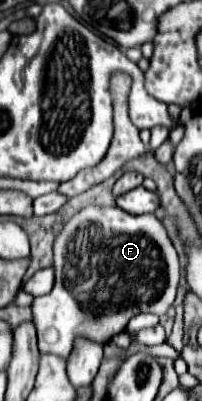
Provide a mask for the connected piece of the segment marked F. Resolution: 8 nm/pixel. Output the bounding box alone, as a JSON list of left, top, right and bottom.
[32,206,180,358]

